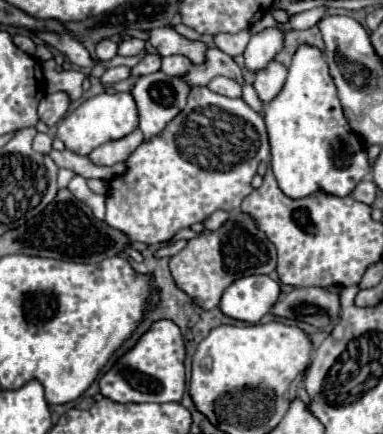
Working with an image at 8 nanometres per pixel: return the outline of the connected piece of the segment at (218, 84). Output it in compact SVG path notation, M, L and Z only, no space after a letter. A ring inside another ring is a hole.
M216 76L210 80L208 88L216 94L222 94L222 96L228 96L228 98L240 98L242 96L242 86L236 82L236 80L230 80L226 76Z

